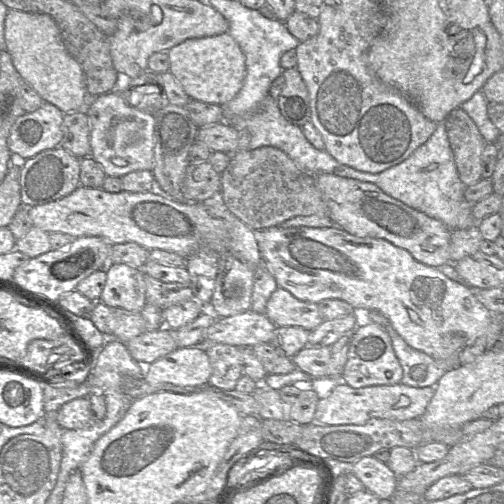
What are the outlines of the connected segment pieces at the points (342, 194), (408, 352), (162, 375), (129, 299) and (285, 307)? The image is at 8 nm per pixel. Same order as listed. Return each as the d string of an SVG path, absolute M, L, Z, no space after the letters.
M326 173L315 177L327 207L328 218L347 233L360 238L387 240L429 267L440 267L450 262L452 231L441 221L405 205L375 184Z
M369 311L360 315L364 321L379 324L389 334L403 370L402 384L419 388L437 384L446 371L436 365L435 359L409 346L393 328L389 319L379 311Z
M204 346L178 348L145 367L144 379L150 385L172 384L180 387L197 387L209 384L212 367Z
M109 264L100 301L112 308L141 312L146 305L145 274L126 264Z
M280 287L271 294L265 314L276 327L300 326L308 331L324 321L317 303L299 300Z

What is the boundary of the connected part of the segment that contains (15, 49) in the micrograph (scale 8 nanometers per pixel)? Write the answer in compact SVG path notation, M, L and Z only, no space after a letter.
M8 9L4 38L15 69L45 102L55 105L63 113L86 111L88 92L84 72L67 51L60 29L50 15Z

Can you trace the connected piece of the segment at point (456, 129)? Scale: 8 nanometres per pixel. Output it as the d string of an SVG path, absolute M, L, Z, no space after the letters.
M462 109L453 110L444 121L458 175L469 187L482 177L482 152L487 144L476 124Z

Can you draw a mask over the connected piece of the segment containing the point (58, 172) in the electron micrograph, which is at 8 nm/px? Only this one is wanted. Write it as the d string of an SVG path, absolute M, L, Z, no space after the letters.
M62 147L44 150L26 159L21 169L20 194L24 207L45 204L72 193L80 185L80 159Z

